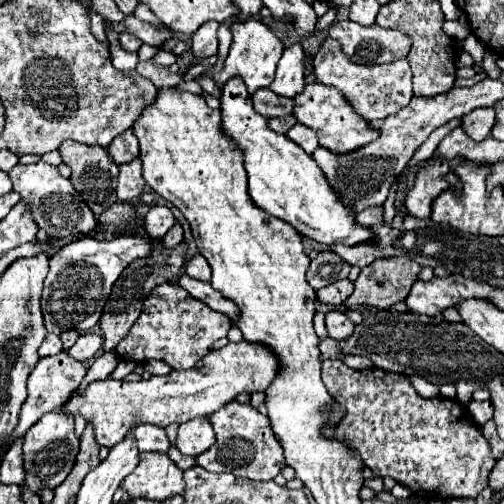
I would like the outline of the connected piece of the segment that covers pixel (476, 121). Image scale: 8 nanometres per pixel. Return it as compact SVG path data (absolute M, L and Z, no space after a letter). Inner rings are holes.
M480 108L480 110L472 110L470 114L466 114L462 118L462 124L460 126L466 130L466 134L472 140L482 142L484 138L490 136L492 126L494 126L494 120L496 120L494 108Z

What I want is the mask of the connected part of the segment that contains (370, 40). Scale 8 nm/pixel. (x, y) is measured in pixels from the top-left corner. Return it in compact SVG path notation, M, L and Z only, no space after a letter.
M352 20L334 22L328 28L332 40L336 40L342 52L356 64L386 64L406 58L410 40L398 30L374 26L360 26Z

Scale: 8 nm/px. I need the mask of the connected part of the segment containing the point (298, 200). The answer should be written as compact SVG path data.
M240 76L230 78L220 92L220 112L222 112L222 132L232 138L244 158L244 168L248 174L248 194L254 200L254 204L262 210L266 210L268 214L292 224L296 228L296 232L320 242L320 244L344 244L344 246L352 246L364 240L372 238L372 232L364 226L358 226L354 222L354 212L350 208L344 208L336 196L332 196L332 188L328 188L328 182L324 180L324 174L320 172L320 168L314 164L312 156L308 156L304 150L298 148L296 142L288 140L286 136L274 132L268 128L268 120L264 116L260 116L254 106L252 106L252 98L244 86L244 80L240 80Z

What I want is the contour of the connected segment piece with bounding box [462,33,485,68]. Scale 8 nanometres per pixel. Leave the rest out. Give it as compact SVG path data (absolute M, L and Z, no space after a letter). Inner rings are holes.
M473 33L462 40L462 51L469 53L476 65L482 68L482 60L485 52L485 45Z

